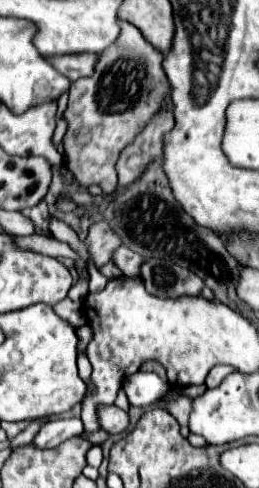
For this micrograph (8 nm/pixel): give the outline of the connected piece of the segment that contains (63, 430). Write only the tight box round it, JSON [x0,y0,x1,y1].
[33,418,83,448]

